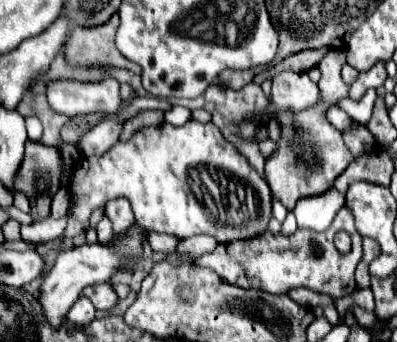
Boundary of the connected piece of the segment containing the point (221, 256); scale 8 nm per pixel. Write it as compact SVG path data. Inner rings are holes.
M345 206L337 212L333 224L325 232L311 232L311 230L297 230L293 236L281 234L282 224L274 217L268 224L267 232L253 240L237 240L227 246L217 246L213 252L201 256L199 260L179 260L169 258L171 264L193 264L205 266L215 270L231 284L239 284L243 288L257 288L271 294L285 294L289 288L309 288L315 292L323 292L329 296L349 296L355 292L355 268L363 256L361 250L361 236L355 232L355 220L351 210ZM345 230L353 238L353 248L349 254L339 254L333 246L333 236Z

